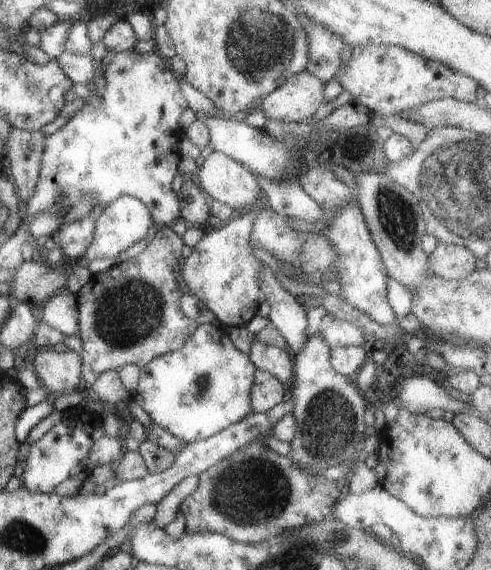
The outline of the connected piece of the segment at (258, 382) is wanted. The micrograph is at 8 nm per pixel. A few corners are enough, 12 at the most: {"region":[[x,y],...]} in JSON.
{"region":[[256,369],[249,394],[252,413],[284,397],[282,383]]}

